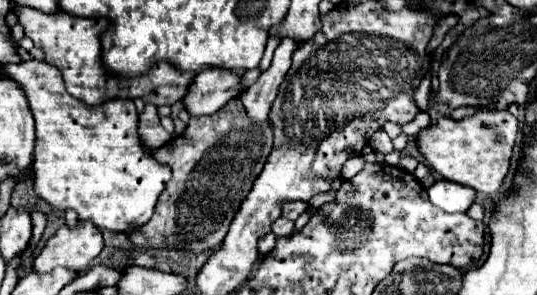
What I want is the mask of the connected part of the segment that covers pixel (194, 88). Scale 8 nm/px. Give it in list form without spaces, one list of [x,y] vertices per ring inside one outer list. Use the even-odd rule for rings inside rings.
[[[209,68],[193,78],[193,82],[189,84],[189,92],[187,96],[183,96],[181,104],[189,116],[213,114],[231,98],[235,98],[239,90],[241,80],[233,72]]]

